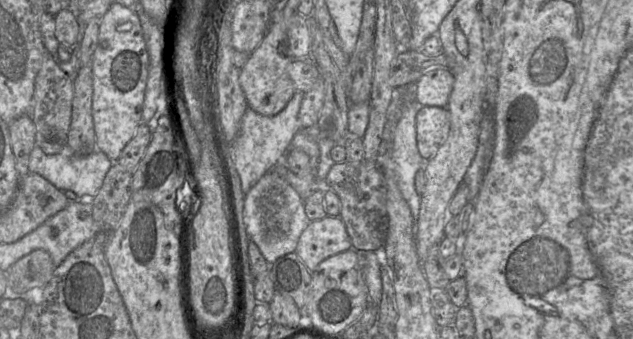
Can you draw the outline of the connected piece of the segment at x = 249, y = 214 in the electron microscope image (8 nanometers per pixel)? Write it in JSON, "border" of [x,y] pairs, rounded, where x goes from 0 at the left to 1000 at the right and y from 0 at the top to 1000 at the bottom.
{"border":[[[444,493],[422,507],[387,575],[384,646],[390,693],[427,779],[466,743],[471,708],[490,649],[471,566],[445,522]]]}

